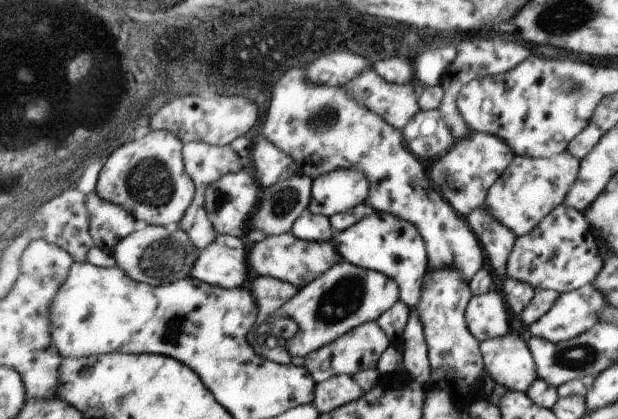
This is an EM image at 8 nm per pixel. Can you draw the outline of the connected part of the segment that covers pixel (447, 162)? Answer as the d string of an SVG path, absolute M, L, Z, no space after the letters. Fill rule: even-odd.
M471 132L467 138L461 138L443 154L443 158L429 164L431 182L439 186L439 192L443 192L443 198L455 208L455 212L467 216L479 210L479 206L485 206L487 194L495 182L511 168L511 162L515 160L515 154L511 152L511 146L495 134L481 134Z

